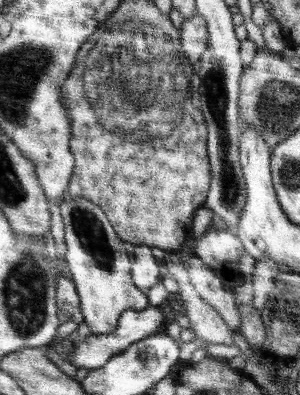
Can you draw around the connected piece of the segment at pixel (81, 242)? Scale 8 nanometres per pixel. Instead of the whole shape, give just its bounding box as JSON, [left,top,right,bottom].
[60,198,149,335]

